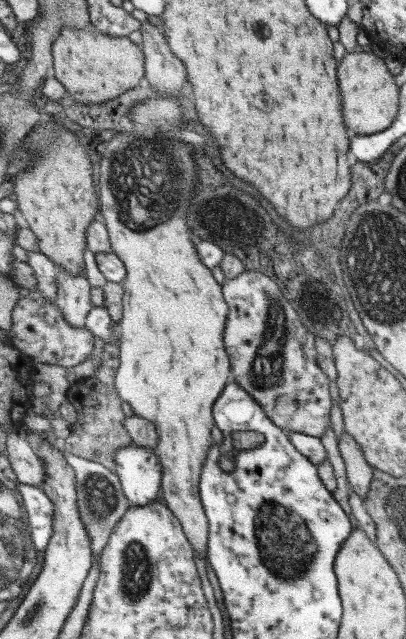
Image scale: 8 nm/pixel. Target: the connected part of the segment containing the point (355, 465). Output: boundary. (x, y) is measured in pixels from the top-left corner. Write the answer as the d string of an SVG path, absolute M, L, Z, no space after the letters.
M346 432L339 441L342 457L345 459L347 476L354 492L365 500L371 488L375 468L366 459L360 443Z

